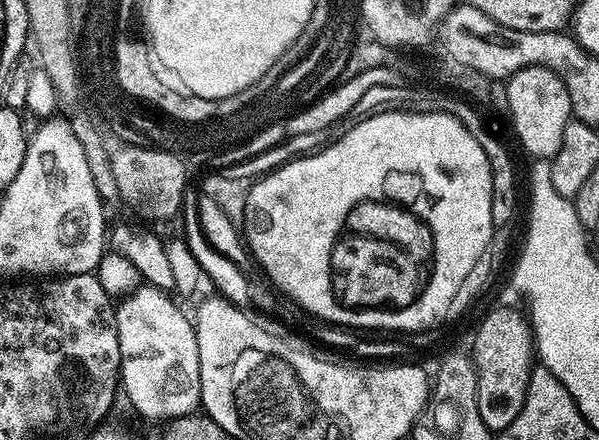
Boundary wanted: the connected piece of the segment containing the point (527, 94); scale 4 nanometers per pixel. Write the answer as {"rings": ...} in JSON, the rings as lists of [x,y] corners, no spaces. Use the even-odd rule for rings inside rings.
{"rings":[[[525,67],[505,80],[508,93],[508,119],[514,122],[514,131],[522,147],[530,155],[549,161],[560,149],[564,129],[572,121],[568,89],[554,73],[544,67]]]}

